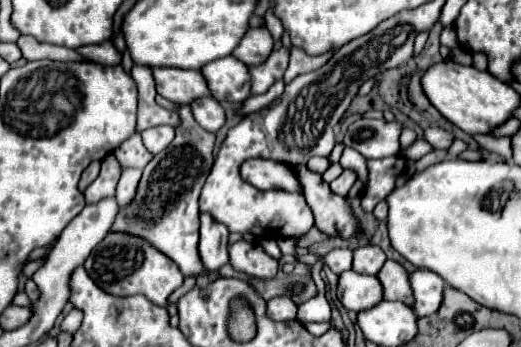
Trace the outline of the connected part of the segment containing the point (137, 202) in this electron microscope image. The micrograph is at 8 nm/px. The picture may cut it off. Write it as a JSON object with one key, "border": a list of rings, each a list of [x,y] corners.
{"border":[[[181,106],[179,116],[181,126],[175,130],[175,140],[165,150],[155,154],[153,160],[145,166],[135,200],[117,214],[117,220],[111,230],[129,232],[145,238],[163,254],[167,254],[185,276],[199,276],[201,272],[205,272],[197,252],[199,194],[215,160],[215,134],[203,130],[195,122],[191,106]]]}

